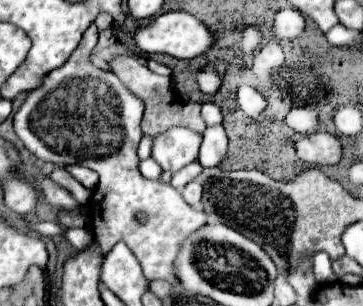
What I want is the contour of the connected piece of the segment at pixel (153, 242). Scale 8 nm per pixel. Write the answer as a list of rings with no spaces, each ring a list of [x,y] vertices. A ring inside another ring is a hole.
[[[93,24],[85,32],[85,40],[81,40],[81,44],[69,56],[69,60],[61,68],[47,74],[41,88],[29,92],[25,104],[17,112],[17,136],[21,138],[21,142],[29,152],[33,152],[37,158],[45,162],[53,162],[57,166],[69,166],[79,162],[81,166],[87,166],[99,174],[99,184],[87,204],[87,210],[91,216],[91,228],[95,240],[99,242],[103,254],[107,254],[119,240],[123,240],[137,256],[147,280],[167,280],[171,284],[177,284],[179,280],[175,274],[175,258],[183,242],[193,232],[197,232],[201,226],[207,224],[207,214],[203,210],[195,210],[193,206],[189,206],[171,184],[147,180],[139,172],[137,146],[143,138],[141,132],[143,102],[133,92],[129,92],[129,88],[125,88],[123,82],[113,72],[99,70],[89,62],[89,54],[95,48],[97,38],[99,34]],[[141,208],[147,212],[147,224],[137,224],[133,220],[133,214]]]

